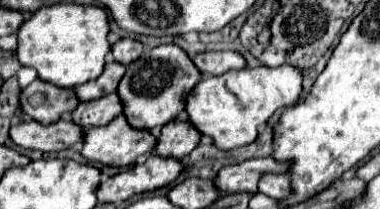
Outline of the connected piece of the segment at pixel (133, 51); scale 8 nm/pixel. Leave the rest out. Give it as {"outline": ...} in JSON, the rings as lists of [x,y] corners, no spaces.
{"outline":[[[125,37],[125,39],[119,39],[113,47],[111,47],[111,53],[115,57],[115,61],[123,63],[123,65],[129,65],[131,61],[135,61],[137,57],[141,57],[143,53],[143,45],[131,37]]]}

